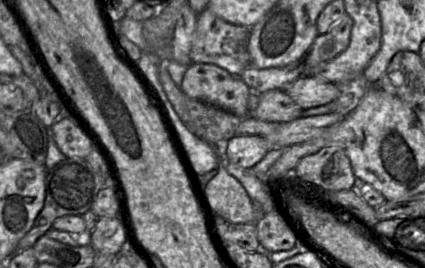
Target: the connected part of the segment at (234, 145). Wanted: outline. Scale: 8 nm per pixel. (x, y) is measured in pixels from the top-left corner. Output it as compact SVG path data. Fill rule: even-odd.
M235 135L227 141L226 159L241 168L250 169L271 149L265 136Z

